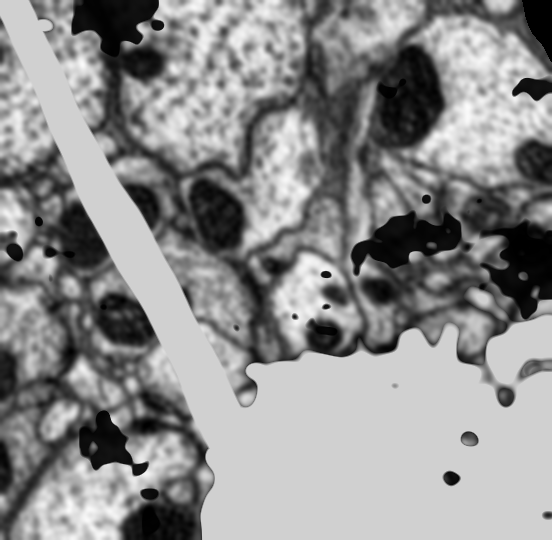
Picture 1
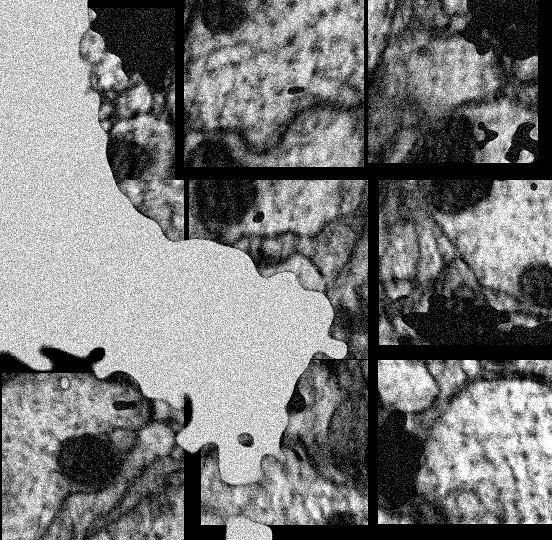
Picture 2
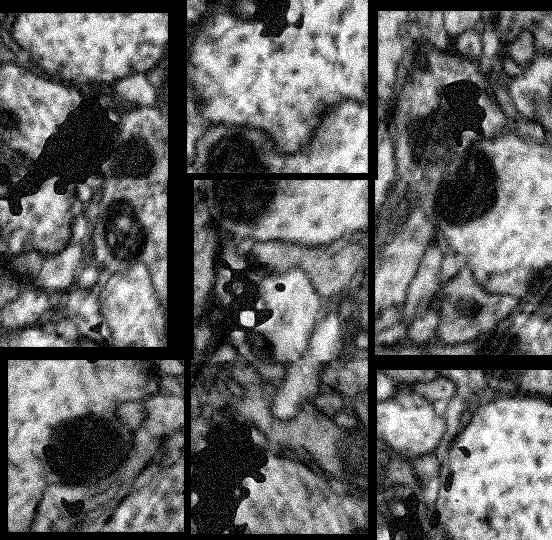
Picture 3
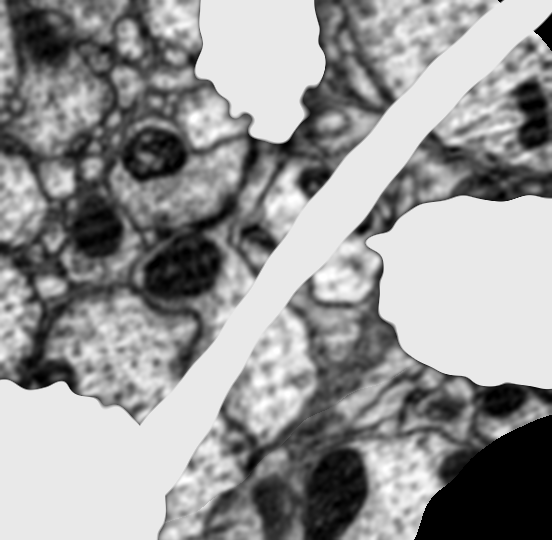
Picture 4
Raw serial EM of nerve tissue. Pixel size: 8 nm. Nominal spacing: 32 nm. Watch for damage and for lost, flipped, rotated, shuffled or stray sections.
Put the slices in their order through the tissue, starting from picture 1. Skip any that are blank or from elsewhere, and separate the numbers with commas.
1, 2, 4, 3

